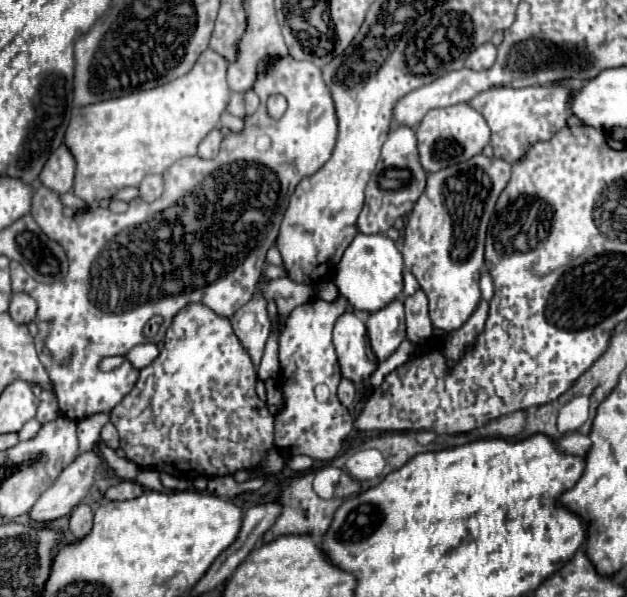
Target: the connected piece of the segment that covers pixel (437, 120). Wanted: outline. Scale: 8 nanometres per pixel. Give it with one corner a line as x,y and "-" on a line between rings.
455,104
449,108
437,108
427,112
415,132
419,162
429,174
453,164
461,164
475,154
481,154
481,150
489,144
489,128
485,124
485,118
479,112
473,112
469,104

